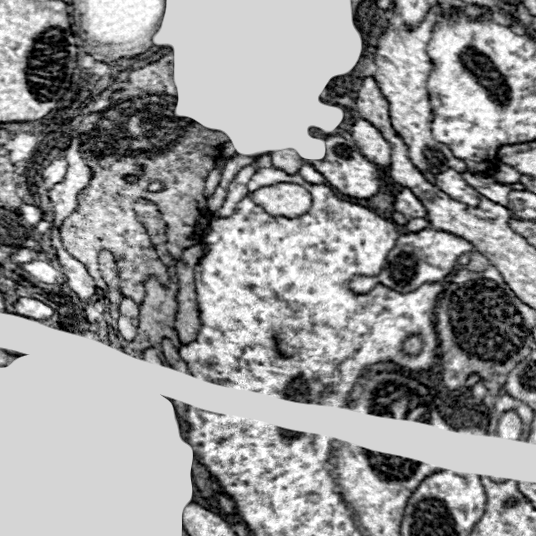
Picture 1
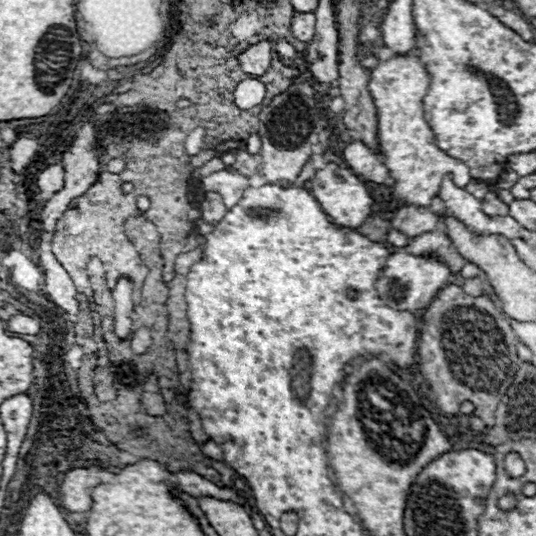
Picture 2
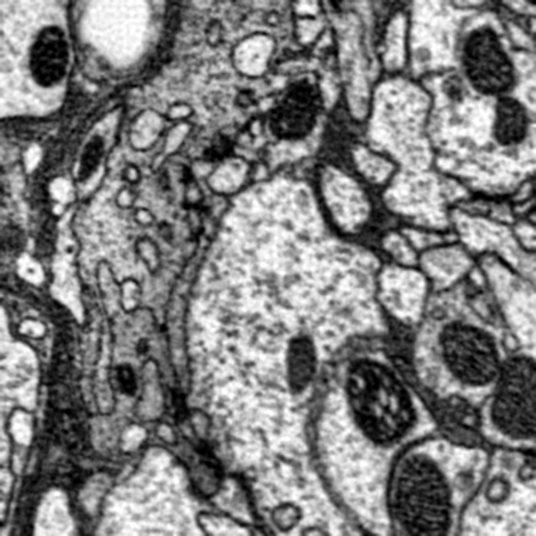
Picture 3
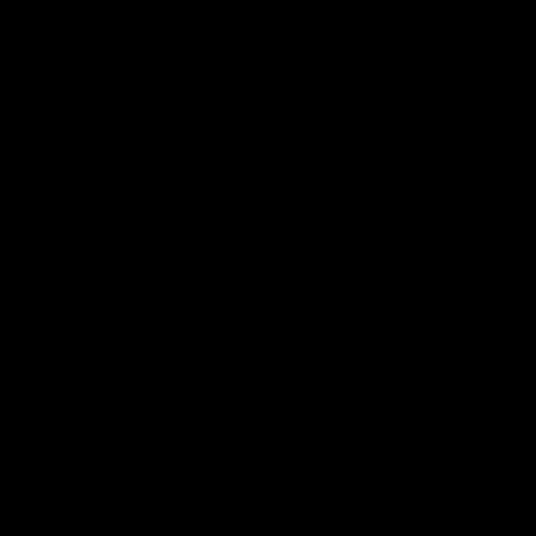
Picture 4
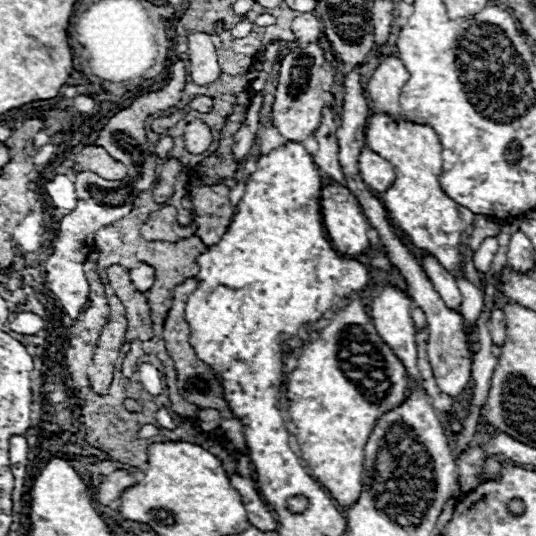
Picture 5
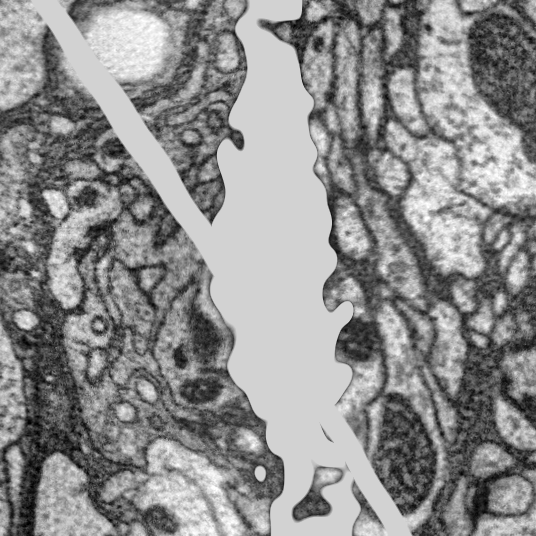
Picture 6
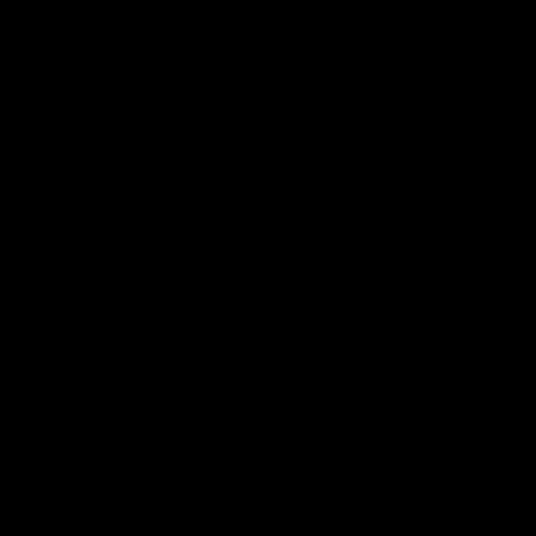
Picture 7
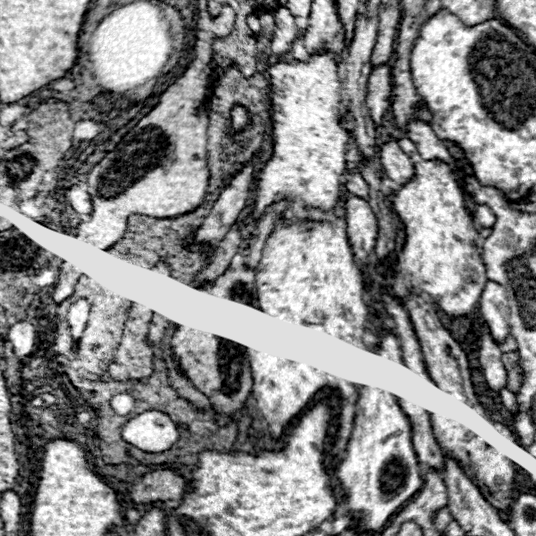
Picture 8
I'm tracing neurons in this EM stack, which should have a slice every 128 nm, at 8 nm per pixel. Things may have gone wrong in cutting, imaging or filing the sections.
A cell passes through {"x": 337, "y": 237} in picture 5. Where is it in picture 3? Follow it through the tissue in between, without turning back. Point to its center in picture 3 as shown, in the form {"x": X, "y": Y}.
{"x": 347, "y": 204}

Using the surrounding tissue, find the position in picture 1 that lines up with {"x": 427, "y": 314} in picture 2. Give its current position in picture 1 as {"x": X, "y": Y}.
{"x": 434, "y": 298}

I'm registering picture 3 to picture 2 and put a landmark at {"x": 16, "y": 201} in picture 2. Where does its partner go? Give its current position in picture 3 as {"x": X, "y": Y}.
{"x": 28, "y": 212}

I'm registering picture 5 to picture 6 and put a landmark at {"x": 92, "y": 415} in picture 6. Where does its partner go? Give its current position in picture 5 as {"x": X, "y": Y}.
{"x": 97, "y": 413}

